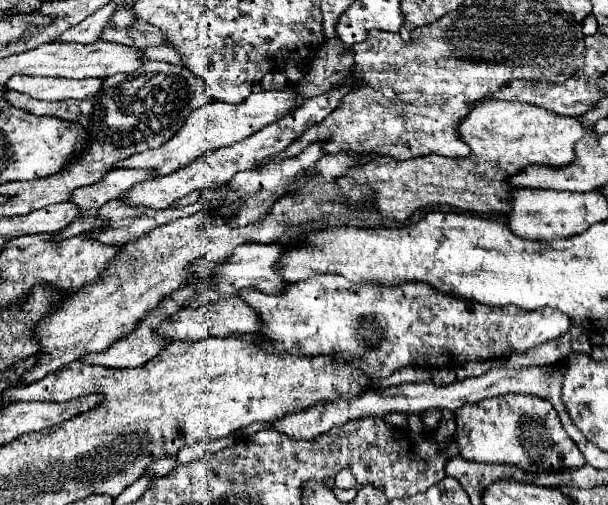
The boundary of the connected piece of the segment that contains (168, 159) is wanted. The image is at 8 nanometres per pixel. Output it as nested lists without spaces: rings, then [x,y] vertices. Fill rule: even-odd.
[[[288,85],[282,91],[260,91],[260,93],[252,93],[240,105],[230,105],[230,103],[222,103],[222,101],[210,99],[200,109],[192,111],[188,115],[186,123],[180,127],[180,131],[172,139],[168,139],[162,147],[150,149],[150,151],[138,153],[138,155],[132,155],[130,159],[124,159],[122,163],[116,163],[114,167],[148,169],[148,171],[154,171],[156,177],[168,175],[168,173],[172,173],[172,171],[188,165],[190,161],[198,159],[202,153],[206,153],[210,149],[220,149],[220,147],[238,143],[238,141],[254,135],[256,131],[260,131],[264,125],[278,121],[280,117],[284,117],[294,107],[294,97],[296,97],[296,93]]]

